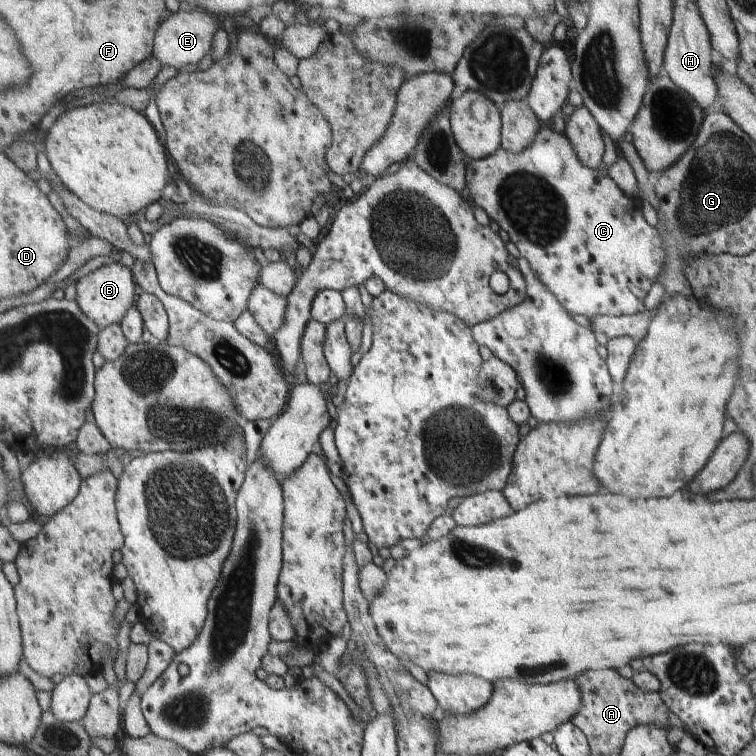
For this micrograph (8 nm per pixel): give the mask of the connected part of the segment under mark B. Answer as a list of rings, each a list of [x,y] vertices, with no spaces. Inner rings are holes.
[[[117,261],[76,279],[76,301],[79,308],[101,328],[113,324],[121,325],[127,311],[133,304],[137,304],[140,293],[132,269],[129,270]]]

